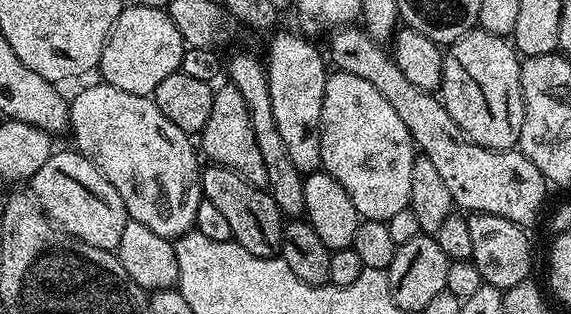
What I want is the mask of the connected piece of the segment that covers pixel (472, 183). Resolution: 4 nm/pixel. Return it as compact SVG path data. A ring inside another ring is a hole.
M344 27L332 41L332 57L339 68L346 73L366 79L383 95L393 114L401 121L403 128L412 132L412 141L419 152L424 154L437 171L441 180L452 196L453 206L468 209L469 214L489 213L498 215L510 223L529 227L540 217L540 208L544 205L544 196L550 192L544 176L518 151L501 151L483 149L467 140L455 141L448 133L443 133L432 122L431 92L414 88L398 71L395 60L384 61L380 49L371 45L371 37L363 28L348 29Z

